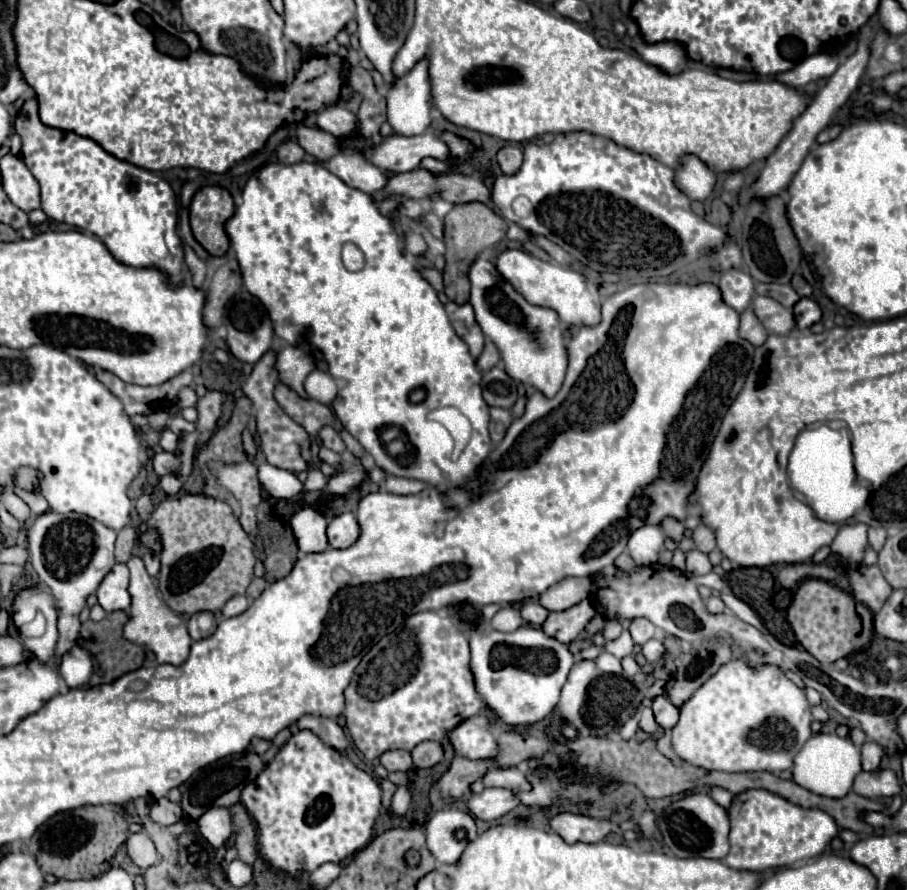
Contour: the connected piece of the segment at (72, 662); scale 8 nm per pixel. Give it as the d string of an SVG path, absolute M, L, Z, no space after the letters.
M73 646L63 656L59 672L69 688L83 688L93 674L93 660L81 646Z

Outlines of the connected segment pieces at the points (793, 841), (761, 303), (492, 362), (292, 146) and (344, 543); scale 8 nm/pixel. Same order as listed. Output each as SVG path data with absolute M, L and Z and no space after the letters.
M761 788L737 794L727 808L727 814L731 820L731 850L721 862L735 870L763 872L767 868L791 868L803 864L821 856L821 852L825 852L831 840L839 834L839 826L827 812L817 808L801 808Z
M757 296L753 300L753 310L761 324L767 328L767 332L773 334L791 334L795 330L795 316L791 310L781 306L777 300L767 298L767 296Z
M487 338L487 340L485 340L485 350L483 350L483 354L477 358L477 368L479 368L481 372L485 372L485 370L497 366L499 362L501 362L501 356L499 356L499 352L497 352L497 346Z
M287 140L287 142L279 144L277 156L279 156L279 162L281 162L281 164L299 164L299 162L303 162L305 150L303 150L297 142Z
M351 512L335 516L327 526L327 538L333 548L349 548L359 538L359 524Z

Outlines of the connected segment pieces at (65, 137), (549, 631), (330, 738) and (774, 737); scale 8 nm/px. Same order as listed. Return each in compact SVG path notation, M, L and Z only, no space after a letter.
M31 98L23 104L17 120L15 132L23 140L23 160L31 174L39 180L41 186L41 210L57 220L71 226L77 226L93 236L97 236L107 250L119 260L121 264L133 268L157 268L161 270L169 284L183 286L185 284L185 256L183 256L183 242L177 234L177 204L175 192L167 180L151 174L145 168L135 164L123 162L109 152L105 152L97 142L89 138L81 138L77 134L69 134L51 126L45 126L37 114L37 100Z
M583 600L577 606L571 606L569 610L563 612L549 612L547 620L543 622L541 630L547 636L553 636L561 644L571 644L581 632L585 630L587 622L595 616L595 608L589 600Z
M303 716L299 722L301 730L311 730L317 738L323 740L323 744L345 752L347 750L347 738L343 728L333 718L319 718L319 716Z
M731 660L721 666L693 696L679 708L679 722L673 728L673 750L685 762L721 772L753 772L769 770L783 772L793 766L793 756L811 738L811 710L801 688L785 678L785 672L777 666L749 668L745 660Z

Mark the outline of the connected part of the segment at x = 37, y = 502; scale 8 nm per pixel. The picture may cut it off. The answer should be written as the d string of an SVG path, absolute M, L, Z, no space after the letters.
M21 492L21 496L25 498L25 502L31 506L31 510L35 512L35 516L39 516L39 514L45 514L47 510L49 510L49 504L47 504L47 500L41 496L37 496L37 494L29 494L29 492Z

